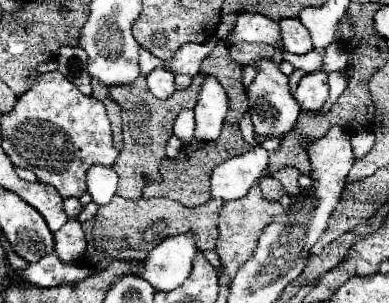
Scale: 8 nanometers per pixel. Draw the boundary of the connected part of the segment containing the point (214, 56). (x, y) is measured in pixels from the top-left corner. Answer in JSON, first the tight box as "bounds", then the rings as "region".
{"bounds":[200,42,246,118],"region":[[[218,42],[216,48],[210,52],[210,56],[202,62],[200,66],[200,74],[212,74],[218,78],[218,82],[226,88],[228,98],[230,98],[230,110],[226,118],[242,118],[246,112],[246,94],[242,88],[242,68],[234,66],[234,62],[230,62],[228,56],[228,48],[226,44]]]}

